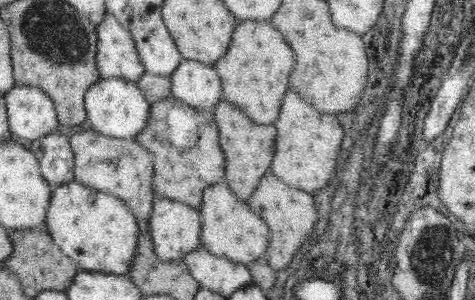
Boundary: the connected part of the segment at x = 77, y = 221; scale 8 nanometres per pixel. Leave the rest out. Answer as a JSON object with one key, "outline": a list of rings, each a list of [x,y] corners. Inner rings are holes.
{"outline":[[[69,181],[65,185],[52,187],[44,228],[48,230],[55,245],[59,246],[66,256],[76,261],[79,269],[128,275],[133,263],[134,250],[137,249],[139,227],[131,208],[117,196],[93,189],[77,181]]]}

